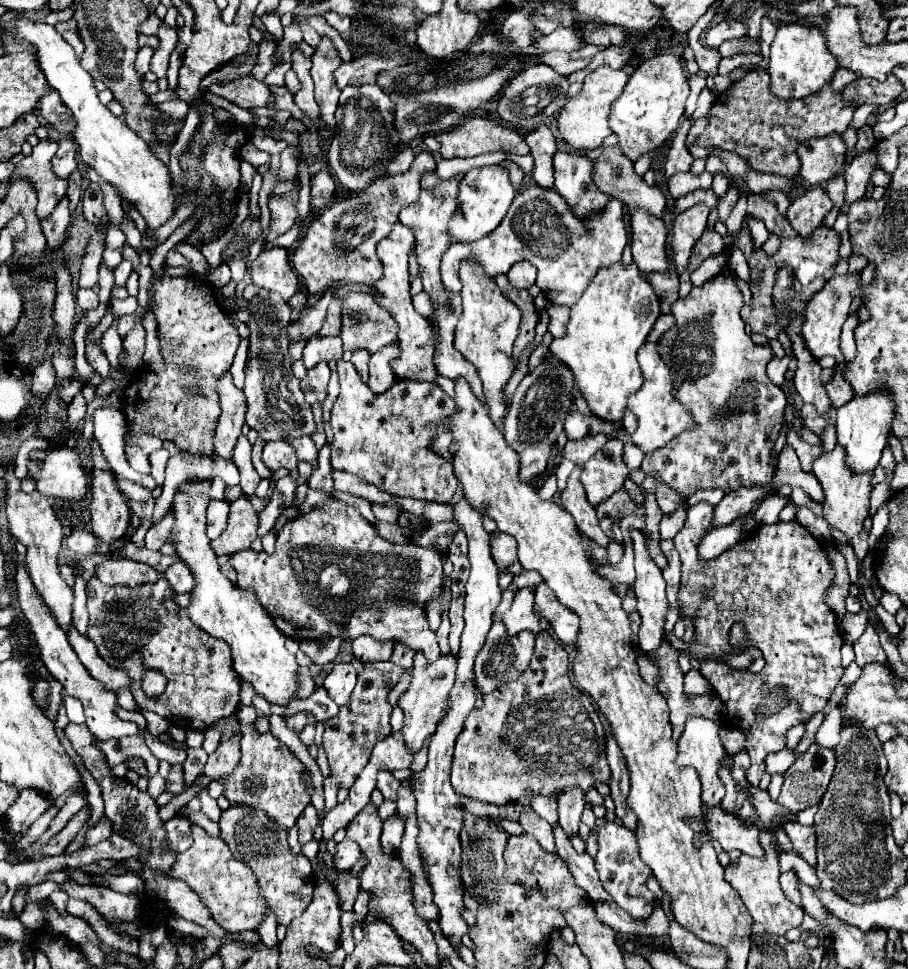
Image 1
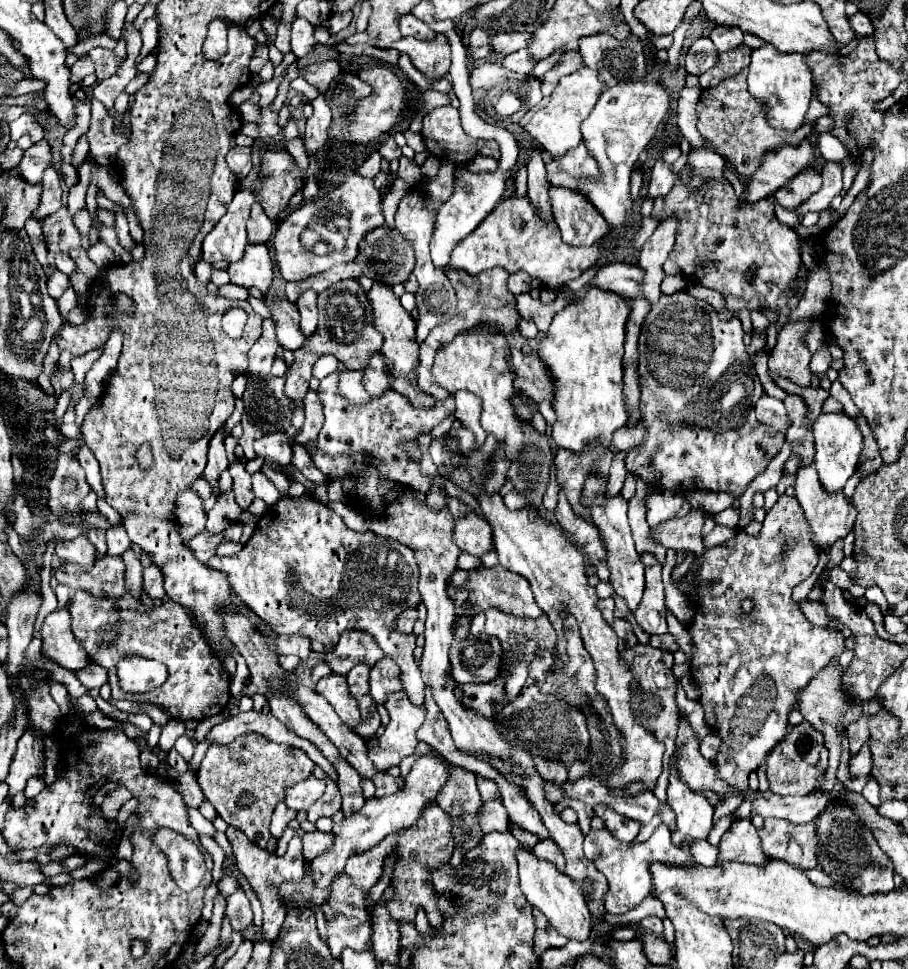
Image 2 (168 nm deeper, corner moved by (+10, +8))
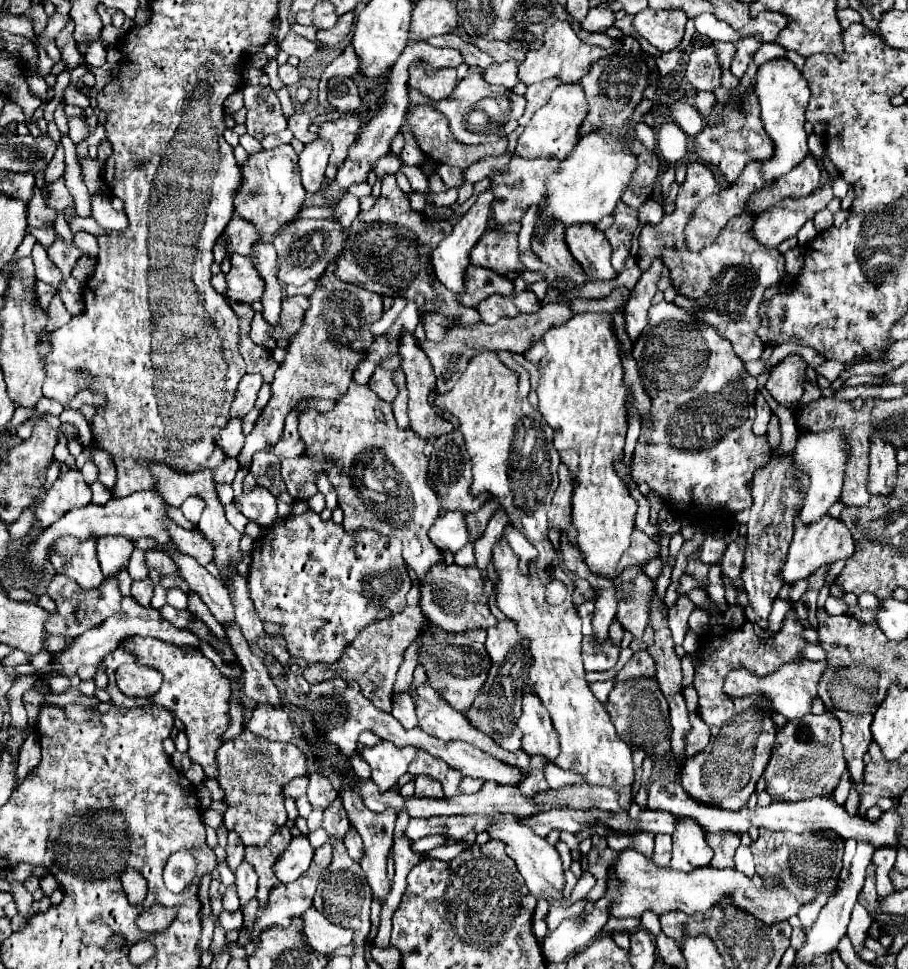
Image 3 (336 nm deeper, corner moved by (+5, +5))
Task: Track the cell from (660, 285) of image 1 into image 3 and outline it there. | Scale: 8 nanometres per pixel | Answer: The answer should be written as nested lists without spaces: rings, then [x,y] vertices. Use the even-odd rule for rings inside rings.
[[[548,303],[548,305],[542,305],[540,311],[536,311],[534,315],[518,315],[518,317],[512,317],[512,319],[502,319],[494,325],[486,325],[486,323],[476,323],[472,327],[454,327],[448,331],[446,339],[442,343],[432,343],[432,341],[424,341],[422,343],[422,349],[426,351],[426,355],[430,357],[432,361],[432,367],[434,367],[434,373],[436,373],[436,389],[438,393],[446,393],[450,391],[450,387],[454,387],[454,383],[458,381],[460,373],[464,371],[466,363],[490,349],[490,351],[502,351],[502,349],[508,349],[512,353],[524,353],[529,349],[534,337],[540,339],[544,335],[544,331],[550,327],[550,325],[556,325],[556,323],[564,323],[568,319],[574,317],[574,311],[572,311],[572,303]]]

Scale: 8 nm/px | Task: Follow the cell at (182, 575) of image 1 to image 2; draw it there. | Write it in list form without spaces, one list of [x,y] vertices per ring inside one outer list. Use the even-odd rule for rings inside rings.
[[[147,566],[143,570],[143,592],[153,600],[165,598],[163,580],[161,580],[161,572],[159,572],[157,566]]]

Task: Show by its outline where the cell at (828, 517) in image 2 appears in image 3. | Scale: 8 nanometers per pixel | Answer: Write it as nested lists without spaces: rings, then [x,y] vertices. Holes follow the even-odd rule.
[[[796,515],[794,517],[794,539],[790,543],[786,565],[782,567],[782,579],[792,585],[798,579],[810,577],[810,573],[814,573],[818,567],[830,565],[838,559],[848,559],[852,553],[854,553],[854,539],[852,539],[848,527],[840,519],[824,515],[822,519],[818,519],[818,523],[806,525]]]

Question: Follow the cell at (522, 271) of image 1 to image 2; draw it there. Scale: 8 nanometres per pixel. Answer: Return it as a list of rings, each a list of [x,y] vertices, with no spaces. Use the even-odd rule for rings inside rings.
[[[519,272],[519,274],[509,276],[509,292],[513,292],[513,296],[527,294],[529,290],[531,290],[531,276],[529,274]]]

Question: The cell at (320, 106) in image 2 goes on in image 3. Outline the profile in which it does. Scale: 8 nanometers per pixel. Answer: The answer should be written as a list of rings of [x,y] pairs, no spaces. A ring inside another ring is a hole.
[[[322,137],[308,143],[300,153],[298,167],[302,175],[302,185],[308,193],[316,193],[322,187],[328,157],[330,157],[330,143],[326,143],[326,139]]]

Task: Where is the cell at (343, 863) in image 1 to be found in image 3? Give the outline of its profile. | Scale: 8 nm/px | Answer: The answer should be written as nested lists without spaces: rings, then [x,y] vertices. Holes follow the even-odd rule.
[[[298,835],[292,839],[282,857],[276,861],[274,871],[282,883],[292,883],[308,869],[312,857],[314,857],[314,847],[310,845],[308,837]]]

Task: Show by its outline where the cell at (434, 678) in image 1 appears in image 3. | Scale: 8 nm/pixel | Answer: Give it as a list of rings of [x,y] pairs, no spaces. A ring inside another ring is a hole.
[[[382,741],[360,753],[360,757],[372,767],[372,781],[380,787],[380,791],[394,787],[398,777],[408,771],[408,765],[416,759],[416,755],[418,747],[396,747],[392,741]]]

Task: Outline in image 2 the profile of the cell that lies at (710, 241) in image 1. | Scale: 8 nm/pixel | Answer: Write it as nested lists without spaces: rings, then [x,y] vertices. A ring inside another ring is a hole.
[[[709,146],[691,148],[687,156],[687,166],[691,166],[693,170],[691,180],[687,182],[675,180],[671,192],[665,198],[661,196],[653,202],[653,212],[651,212],[651,216],[657,222],[663,222],[669,216],[675,216],[679,220],[671,260],[679,264],[683,274],[685,270],[695,270],[691,278],[695,278],[697,284],[721,292],[731,312],[741,309],[750,312],[761,311],[763,307],[777,309],[775,303],[778,297],[793,286],[793,280],[801,266],[801,256],[799,256],[801,236],[775,218],[773,202],[769,202],[767,198],[759,200],[757,204],[747,204],[747,206],[739,204],[731,182],[723,174],[725,164],[721,156]]]

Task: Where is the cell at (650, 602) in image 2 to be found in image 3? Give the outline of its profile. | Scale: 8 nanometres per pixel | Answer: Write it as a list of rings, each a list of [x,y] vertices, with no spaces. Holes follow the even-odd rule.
[[[636,565],[624,569],[614,583],[618,597],[618,621],[636,639],[640,639],[650,623],[650,601],[654,597],[656,581],[650,579],[640,565]],[[620,581],[634,581],[634,589],[630,593],[624,593],[620,589]]]

